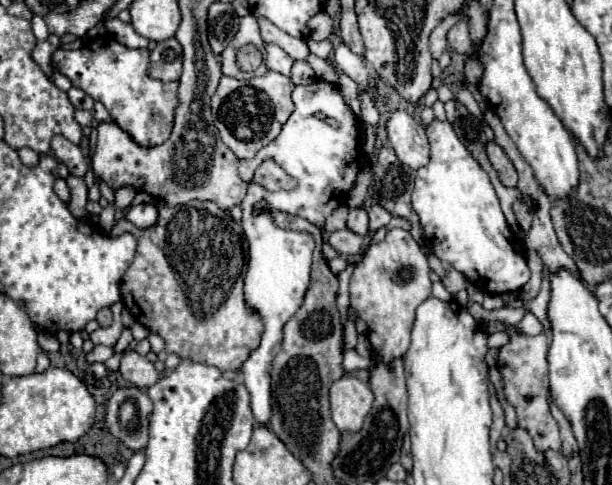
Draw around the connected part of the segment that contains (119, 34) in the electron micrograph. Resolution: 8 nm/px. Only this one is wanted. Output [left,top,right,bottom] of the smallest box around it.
[106,18,150,48]

